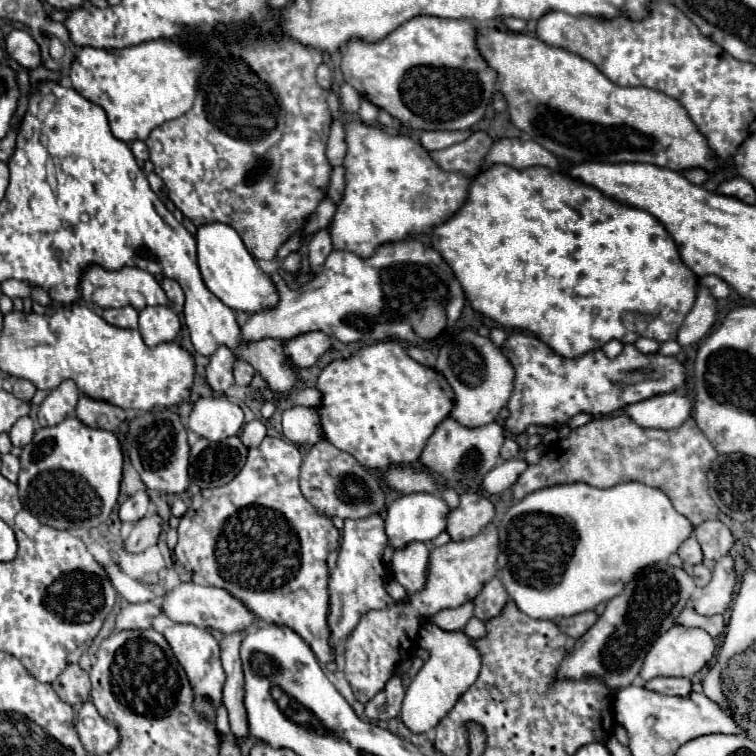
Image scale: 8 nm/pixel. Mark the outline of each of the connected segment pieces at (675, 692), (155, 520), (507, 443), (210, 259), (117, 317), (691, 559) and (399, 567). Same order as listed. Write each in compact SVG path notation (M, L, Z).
M654 678L644 684L648 690L656 690L670 696L688 696L692 692L690 678Z
M158 514L138 520L134 524L130 536L124 542L124 550L130 554L138 554L138 552L144 552L146 548L154 546L158 540L158 534L160 534L160 524L162 524L162 520Z
M506 438L504 440L504 444L502 444L502 450L500 450L500 456L504 458L504 460L512 460L512 458L516 458L518 456L518 452L520 452L520 448L518 448L518 444L514 442L514 438Z
M206 224L196 232L198 242L198 266L202 272L202 280L206 288L222 300L234 312L256 314L262 310L270 310L278 304L280 296L276 284L272 282L270 274L266 274L256 258L246 250L238 232L228 224Z
M122 306L122 308L104 308L102 318L120 328L138 328L138 310L132 306Z
M690 536L678 550L678 556L682 558L682 562L690 564L690 566L696 566L702 562L702 550L700 550L700 544L698 540L694 540L694 536Z
M424 542L406 544L406 548L394 550L392 572L396 580L406 588L406 592L418 592L424 588L428 556L430 550L426 548Z

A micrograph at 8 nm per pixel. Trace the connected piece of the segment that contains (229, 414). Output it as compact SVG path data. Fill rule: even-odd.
M200 396L192 408L188 428L208 440L224 440L238 434L244 424L244 412L240 406L222 396Z

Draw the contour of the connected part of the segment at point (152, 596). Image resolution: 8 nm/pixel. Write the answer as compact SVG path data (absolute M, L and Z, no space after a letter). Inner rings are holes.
M116 562L104 564L104 568L106 568L106 574L110 576L114 590L128 602L152 602L164 596L164 588L132 580Z

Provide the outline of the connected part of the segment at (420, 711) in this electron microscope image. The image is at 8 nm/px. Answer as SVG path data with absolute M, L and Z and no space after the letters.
M424 624L420 628L420 646L430 652L430 658L410 682L400 710L404 726L414 734L424 734L434 728L450 712L462 692L474 684L480 672L480 654L464 632L448 634L434 624Z

